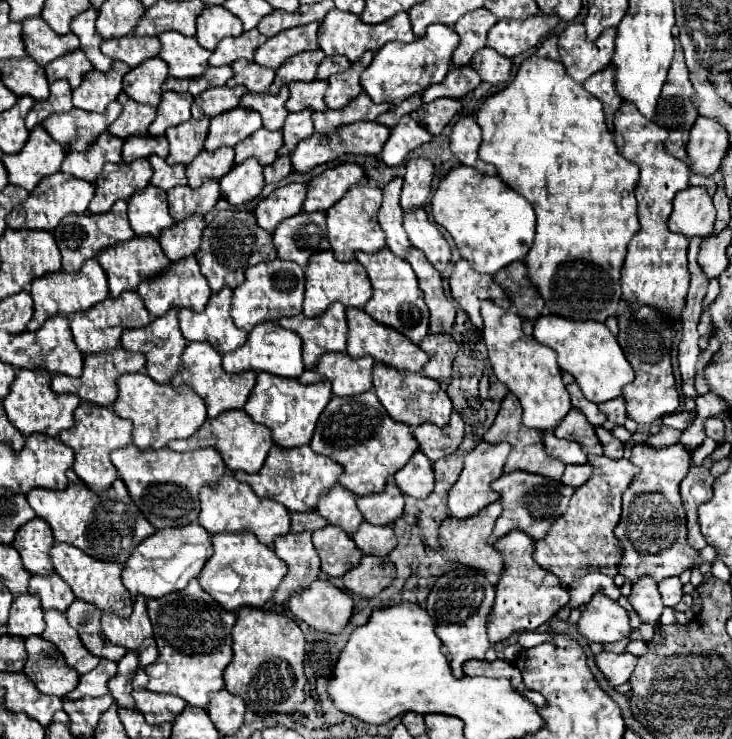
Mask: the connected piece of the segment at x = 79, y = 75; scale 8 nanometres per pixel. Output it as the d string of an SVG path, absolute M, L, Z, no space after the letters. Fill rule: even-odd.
M75 50L73 54L67 54L59 60L53 60L53 62L49 62L49 66L45 66L45 74L47 74L49 82L67 80L71 88L77 88L89 70L93 70L93 66L87 60L87 56L79 50Z

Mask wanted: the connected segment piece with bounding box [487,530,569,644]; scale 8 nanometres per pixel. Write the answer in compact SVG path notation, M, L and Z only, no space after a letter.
M513 530L501 540L497 540L497 548L503 552L505 570L495 588L497 596L495 596L495 604L491 608L489 622L487 622L489 640L493 644L509 638L513 632L539 628L569 602L569 592L565 586L561 586L557 576L553 576L549 570L541 568L533 560L535 540L531 536L527 536L521 530Z

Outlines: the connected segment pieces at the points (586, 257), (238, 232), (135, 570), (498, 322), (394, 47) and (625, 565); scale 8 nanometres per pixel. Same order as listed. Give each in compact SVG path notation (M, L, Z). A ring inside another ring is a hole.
M527 58L515 80L501 92L489 96L483 106L479 108L477 114L477 124L483 130L483 142L479 148L479 156L483 162L489 162L497 168L497 174L511 186L515 188L521 196L525 196L531 206L535 208L537 214L537 232L535 232L535 240L533 246L525 258L527 266L529 266L529 278L533 280L533 284L539 288L543 300L545 300L545 310L549 314L557 314L557 316L565 316L565 318L579 318L579 320L597 320L597 322L605 322L607 316L617 314L619 312L619 300L621 300L621 284L619 284L619 270L623 266L625 260L625 252L627 252L627 244L631 240L631 236L639 230L639 222L637 222L637 200L635 200L635 184L639 178L639 168L625 160L621 156L621 152L617 150L617 144L613 140L613 132L605 126L605 114L601 108L601 102L595 96L589 96L589 92L585 92L583 84L573 82L573 78L569 78L567 68L559 62L553 62L549 58Z
M229 208L219 212L203 230L203 242L199 252L195 254L201 274L207 278L213 292L227 288L237 288L245 280L245 270L275 258L275 248L271 242L271 234L257 226L253 212L241 212L237 208Z
M197 522L185 526L185 528L165 528L157 530L149 540L143 540L137 546L137 552L133 552L121 572L123 584L129 590L131 598L137 596L145 598L161 598L173 592L183 590L193 578L197 578L205 566L205 562L211 558L211 536L201 528Z
M491 300L481 302L483 316L483 342L489 350L489 360L493 364L495 376L519 398L523 406L523 424L537 430L553 430L561 418L571 410L569 392L561 380L561 368L557 364L557 354L539 344L533 336L525 336L521 328L521 318L511 310L501 310L501 306Z
M431 24L427 28L427 34L423 38L417 38L411 44L405 44L405 42L385 44L385 48L375 52L371 66L365 68L365 72L361 74L363 92L373 102L387 102L393 106L401 104L405 98L413 94L421 94L427 86L439 84L447 76L449 62L457 44L459 44L457 32L441 24Z
M677 442L665 450L653 450L643 444L633 446L631 462L641 468L633 484L623 492L623 512L615 528L615 536L623 546L619 574L637 582L649 574L657 582L667 576L679 576L685 570L697 568L699 552L687 542L687 518L679 496L679 482L689 470L689 452Z

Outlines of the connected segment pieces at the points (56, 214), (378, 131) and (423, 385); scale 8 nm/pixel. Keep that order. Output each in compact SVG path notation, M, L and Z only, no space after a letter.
M55 172L53 176L47 176L41 180L41 184L29 194L29 198L19 204L9 216L7 216L7 226L11 230L55 230L55 226L61 222L61 218L69 214L87 214L87 206L93 200L95 194L95 184L79 180L75 176L69 176L65 172Z
M355 122L355 124L339 128L339 132L331 134L331 136L325 136L323 140L321 140L319 134L313 134L311 138L301 140L301 144L297 144L297 148L293 150L293 154L291 154L293 172L305 174L305 172L313 170L319 164L337 160L343 154L355 154L355 156L363 154L363 156L375 156L375 158L379 158L385 142L389 140L389 134L391 134L389 128L383 126L383 124L379 124L379 122Z
M375 364L373 388L375 388L377 398L385 406L387 414L397 422L403 422L411 428L417 428L425 422L431 422L435 426L449 424L449 416L451 416L453 408L451 408L451 400L449 400L447 392L435 380L431 380L423 374L401 374L391 366Z

